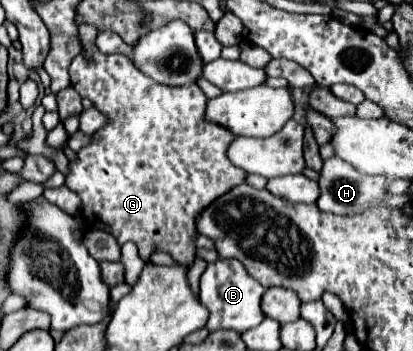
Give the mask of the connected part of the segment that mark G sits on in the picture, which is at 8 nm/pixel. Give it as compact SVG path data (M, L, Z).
M80 24L80 39L87 51L84 52L86 54L79 53L72 60L70 80L72 88L82 98L92 100L94 108L102 112L108 122L92 134L90 146L84 146L78 152L78 158L70 162L66 186L80 196L80 214L88 230L104 230L112 234L118 244L134 242L144 262L152 252L166 252L176 262L192 266L196 258L196 218L216 198L242 184L246 178L244 170L226 160L226 150L234 136L232 132L224 132L224 128L216 128L216 124L202 122L206 96L196 84L180 88L158 84L144 76L128 56L102 54L95 46L96 36L98 30L92 24Z

